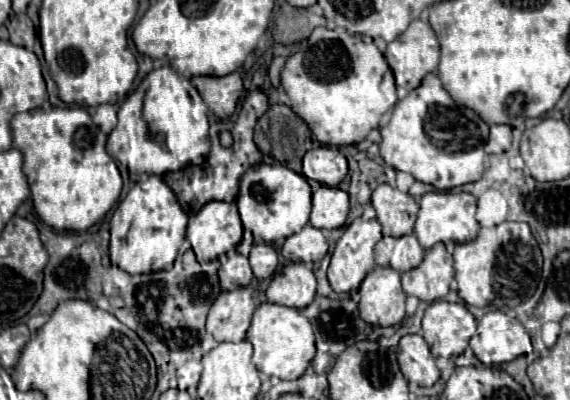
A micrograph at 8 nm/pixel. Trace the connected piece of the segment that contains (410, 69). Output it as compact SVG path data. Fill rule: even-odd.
M414 20L408 30L388 44L384 58L394 72L396 86L414 90L440 60L440 46L428 22ZM436 60L436 64L434 64Z

